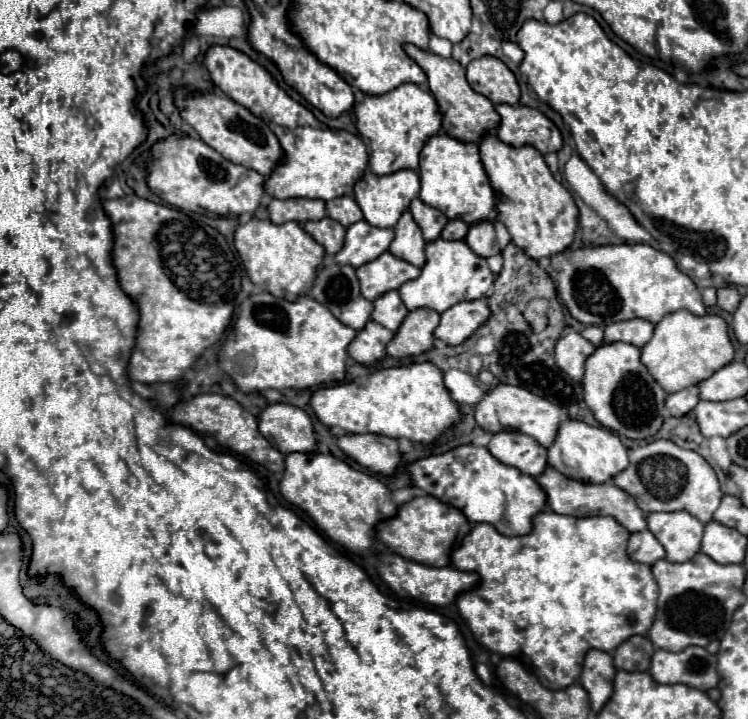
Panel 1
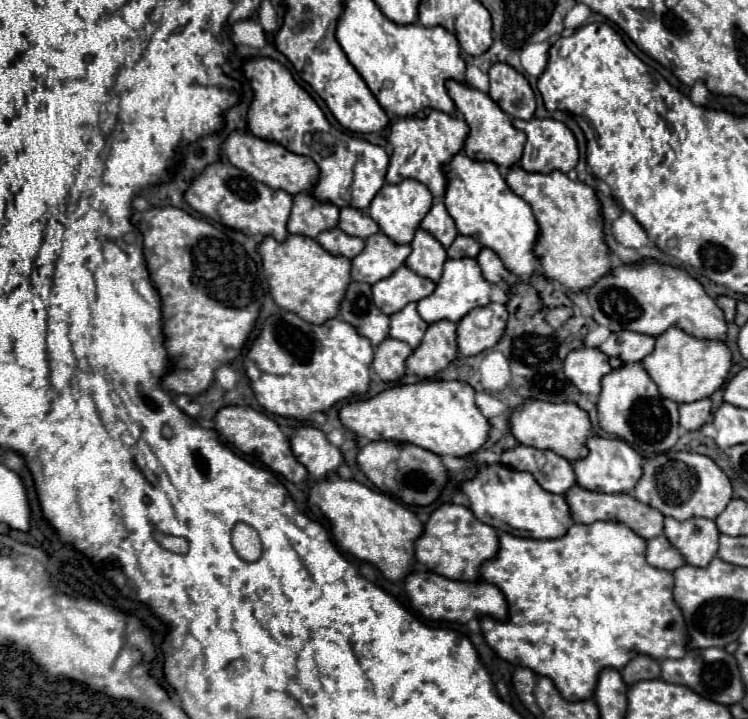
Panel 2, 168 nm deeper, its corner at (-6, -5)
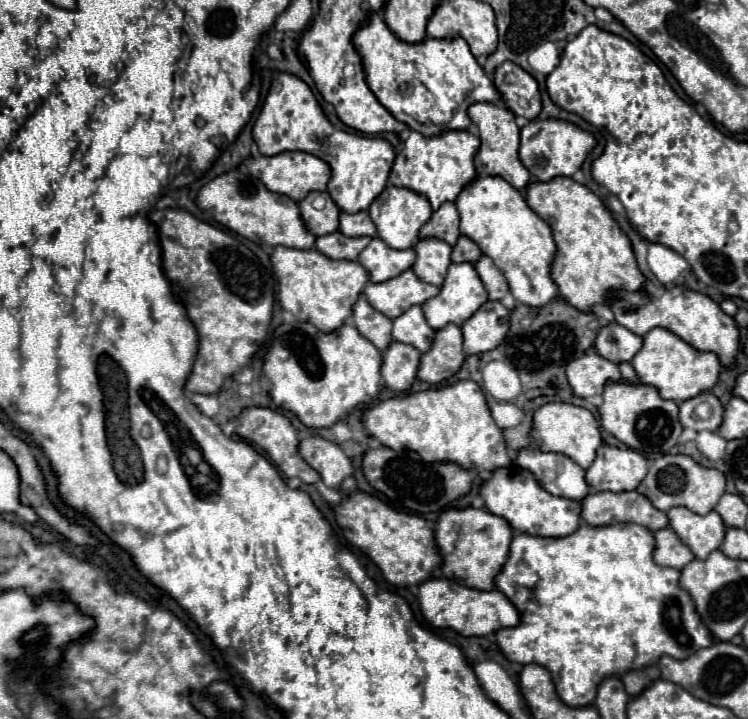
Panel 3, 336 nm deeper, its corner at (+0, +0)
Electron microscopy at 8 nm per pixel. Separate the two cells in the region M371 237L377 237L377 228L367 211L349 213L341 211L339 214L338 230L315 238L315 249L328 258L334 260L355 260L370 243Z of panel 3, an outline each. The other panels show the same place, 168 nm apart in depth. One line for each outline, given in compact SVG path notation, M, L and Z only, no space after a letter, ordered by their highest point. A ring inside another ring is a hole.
M367 211L339 214L339 232L348 237L377 237L377 228Z
M339 230L315 238L315 249L334 260L355 260L370 243L371 237L348 237Z

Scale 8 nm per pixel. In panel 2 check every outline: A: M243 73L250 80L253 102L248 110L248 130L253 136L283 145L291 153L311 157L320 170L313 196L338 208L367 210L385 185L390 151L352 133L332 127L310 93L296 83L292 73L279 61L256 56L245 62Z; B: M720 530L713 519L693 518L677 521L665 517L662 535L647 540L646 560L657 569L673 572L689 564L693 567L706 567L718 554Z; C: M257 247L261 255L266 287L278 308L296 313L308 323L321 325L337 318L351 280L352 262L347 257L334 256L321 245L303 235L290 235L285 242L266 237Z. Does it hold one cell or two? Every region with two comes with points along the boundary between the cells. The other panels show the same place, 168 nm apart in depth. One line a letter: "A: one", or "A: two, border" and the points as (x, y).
A: one
B: two, border (663, 533), (667, 540), (682, 555), (686, 563)
C: one

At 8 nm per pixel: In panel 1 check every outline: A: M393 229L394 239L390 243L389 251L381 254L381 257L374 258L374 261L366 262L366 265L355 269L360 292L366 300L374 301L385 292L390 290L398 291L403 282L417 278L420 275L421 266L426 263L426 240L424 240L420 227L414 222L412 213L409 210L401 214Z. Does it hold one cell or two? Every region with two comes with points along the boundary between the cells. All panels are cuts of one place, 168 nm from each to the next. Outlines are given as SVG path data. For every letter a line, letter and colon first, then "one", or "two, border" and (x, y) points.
A: two, border (388, 251), (404, 259), (420, 267)

